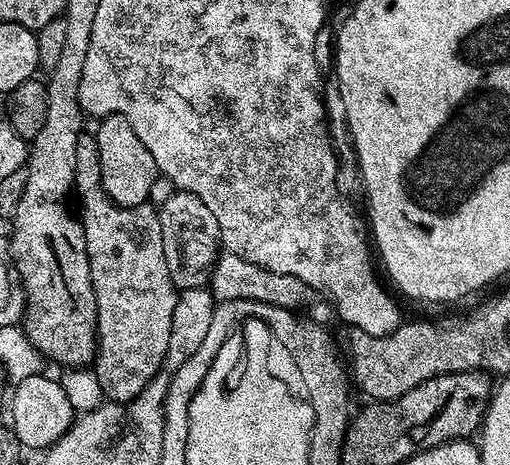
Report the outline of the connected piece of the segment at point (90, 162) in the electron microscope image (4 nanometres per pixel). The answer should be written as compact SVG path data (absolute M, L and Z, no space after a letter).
M82 134L79 138L73 186L76 203L77 200L81 203L79 219L85 235L97 307L97 358L91 368L97 375L104 399L114 404L126 404L135 399L161 370L167 342L171 339L171 314L175 314L179 289L171 282L167 258L163 258L163 230L158 209L148 202L137 208L121 208L103 190L96 135Z

